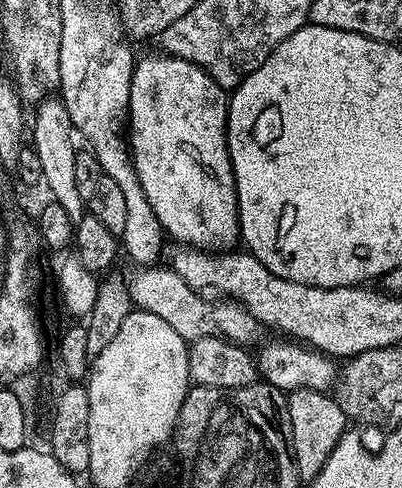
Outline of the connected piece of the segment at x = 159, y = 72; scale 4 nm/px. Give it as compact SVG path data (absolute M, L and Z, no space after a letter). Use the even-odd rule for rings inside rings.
M155 51L151 57L137 58L134 66L134 74L130 80L130 107L128 110L129 124L138 125L138 133L129 134L128 148L130 159L134 162L134 170L140 179L140 187L156 215L156 219L172 236L186 247L205 249L207 251L230 251L239 244L238 231L238 197L234 191L234 168L230 163L230 152L226 147L226 110L228 108L227 94L215 83L200 67L196 67L190 61L179 57L172 57L169 53Z

